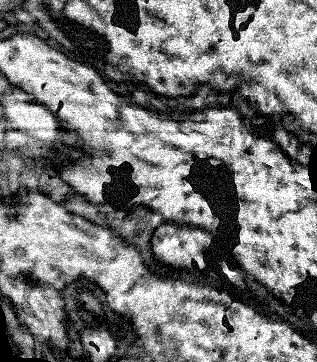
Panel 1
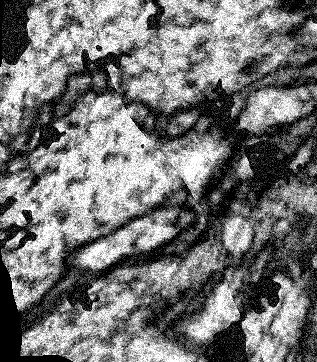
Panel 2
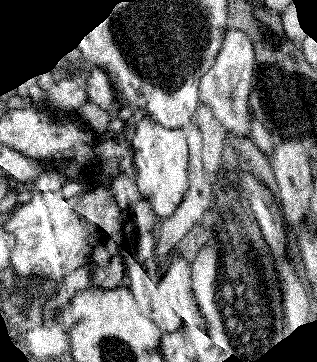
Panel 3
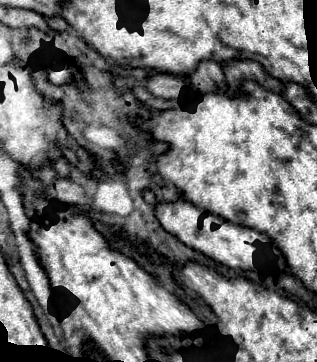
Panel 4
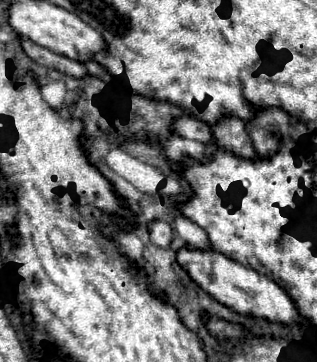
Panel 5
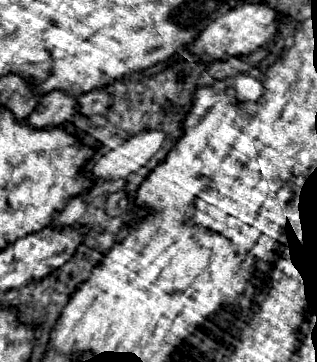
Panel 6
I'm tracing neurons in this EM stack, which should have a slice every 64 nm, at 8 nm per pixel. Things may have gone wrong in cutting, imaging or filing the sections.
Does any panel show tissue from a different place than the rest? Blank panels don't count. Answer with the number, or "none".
3

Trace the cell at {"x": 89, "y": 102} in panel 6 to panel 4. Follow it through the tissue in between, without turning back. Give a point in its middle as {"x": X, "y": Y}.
{"x": 170, "y": 88}

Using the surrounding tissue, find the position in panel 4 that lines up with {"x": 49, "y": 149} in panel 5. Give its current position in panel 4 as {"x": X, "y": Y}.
{"x": 37, "y": 127}

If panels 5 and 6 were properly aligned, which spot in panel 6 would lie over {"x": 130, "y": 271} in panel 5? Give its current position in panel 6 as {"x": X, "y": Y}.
{"x": 153, "y": 237}

